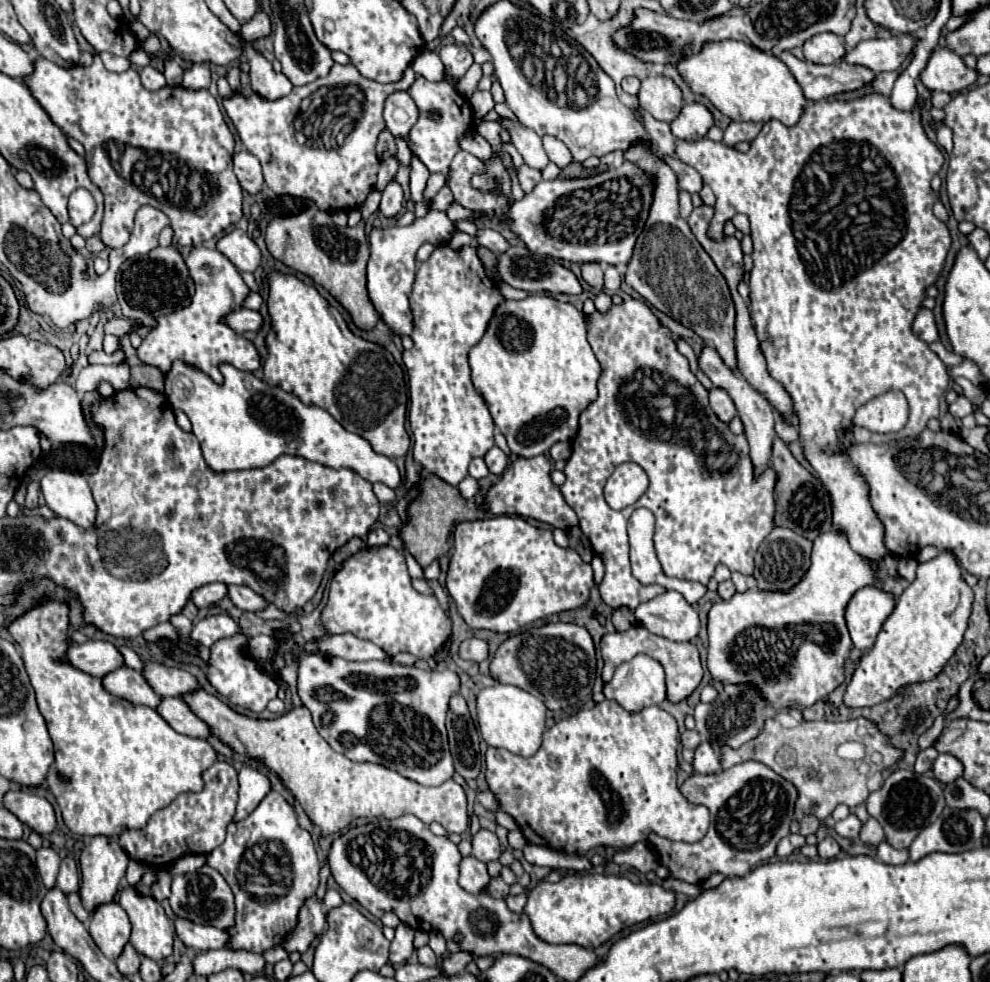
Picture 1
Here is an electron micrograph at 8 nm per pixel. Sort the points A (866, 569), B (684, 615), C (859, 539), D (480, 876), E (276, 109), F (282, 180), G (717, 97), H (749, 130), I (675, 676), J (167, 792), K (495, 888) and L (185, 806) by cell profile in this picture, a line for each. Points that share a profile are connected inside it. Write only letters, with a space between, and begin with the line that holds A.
A
B
C
D
E F
G
H
I
J
K
L

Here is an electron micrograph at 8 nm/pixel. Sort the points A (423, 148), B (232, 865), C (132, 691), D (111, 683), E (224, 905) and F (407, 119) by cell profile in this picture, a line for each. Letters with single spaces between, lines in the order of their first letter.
A
B
C D
E
F

